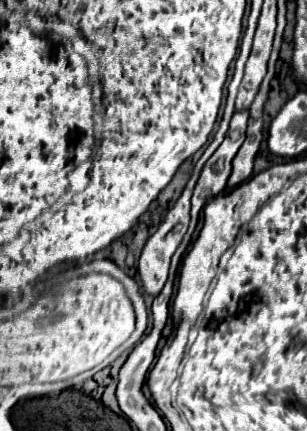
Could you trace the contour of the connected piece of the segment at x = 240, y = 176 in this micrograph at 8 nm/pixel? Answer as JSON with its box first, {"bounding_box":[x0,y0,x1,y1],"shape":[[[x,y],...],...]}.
{"bounding_box":[228,17,286,189],"shape":[[[278,17],[278,27],[276,27],[276,37],[274,37],[274,49],[272,49],[272,57],[268,63],[268,75],[250,107],[250,121],[248,121],[248,131],[246,131],[246,141],[242,143],[240,151],[236,153],[234,161],[232,161],[232,175],[228,179],[228,189],[244,183],[246,179],[250,179],[252,175],[252,167],[254,167],[254,157],[260,149],[262,143],[262,121],[264,121],[264,103],[268,99],[268,91],[270,91],[270,81],[274,77],[274,63],[278,59],[278,51],[280,51],[280,43],[282,43],[282,33],[286,27],[286,17]]]}

